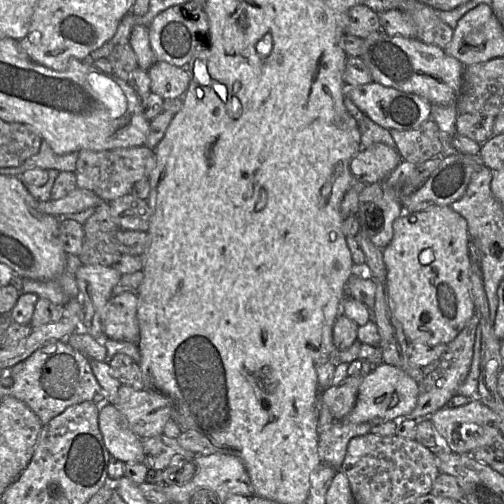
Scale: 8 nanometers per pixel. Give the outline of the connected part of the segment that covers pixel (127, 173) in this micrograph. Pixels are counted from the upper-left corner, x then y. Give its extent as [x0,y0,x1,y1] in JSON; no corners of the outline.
[76,146,156,201]

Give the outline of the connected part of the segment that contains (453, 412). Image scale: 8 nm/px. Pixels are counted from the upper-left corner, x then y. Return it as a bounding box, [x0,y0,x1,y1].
[430,400,502,453]

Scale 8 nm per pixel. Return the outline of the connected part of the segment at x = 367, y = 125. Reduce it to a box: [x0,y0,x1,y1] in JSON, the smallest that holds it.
[344,95,396,150]

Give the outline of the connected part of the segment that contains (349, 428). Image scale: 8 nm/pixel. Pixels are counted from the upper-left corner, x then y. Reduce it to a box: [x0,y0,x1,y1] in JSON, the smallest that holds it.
[318,419,369,470]

